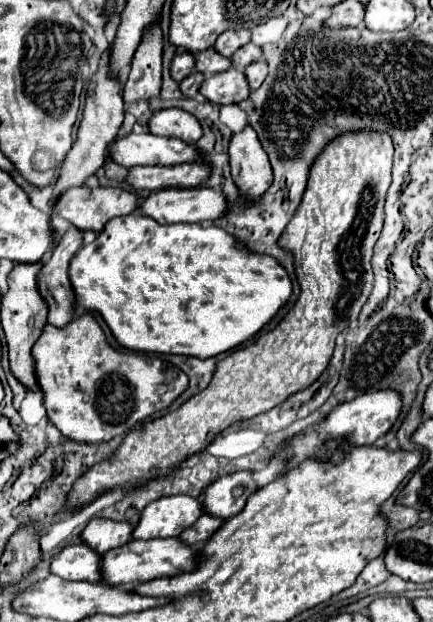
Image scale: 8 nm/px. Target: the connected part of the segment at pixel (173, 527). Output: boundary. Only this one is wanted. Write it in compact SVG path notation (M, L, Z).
M163 496L145 506L139 524L133 530L133 538L171 538L179 536L187 526L191 526L203 510L201 500L191 496Z

